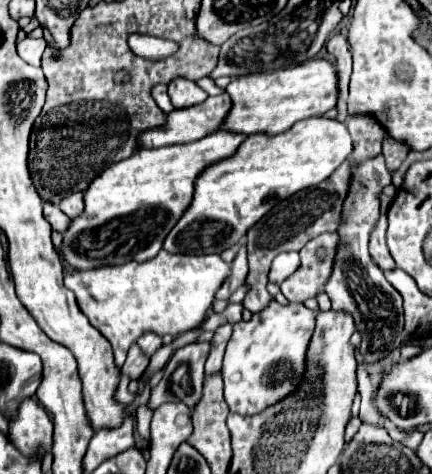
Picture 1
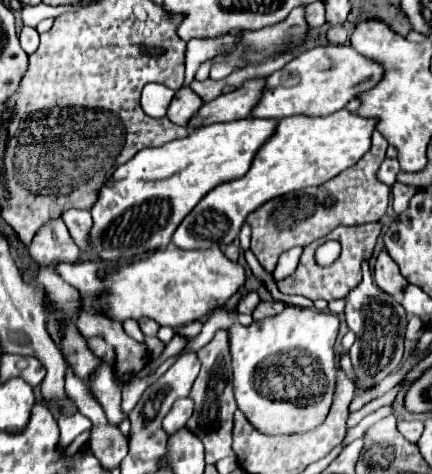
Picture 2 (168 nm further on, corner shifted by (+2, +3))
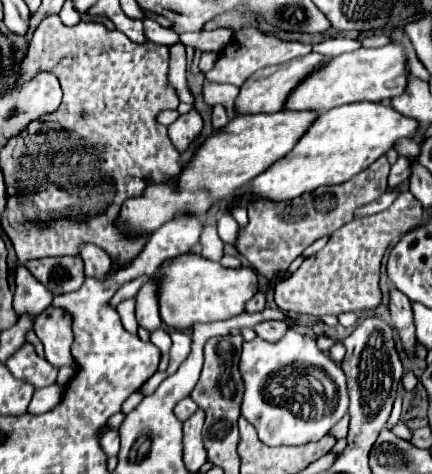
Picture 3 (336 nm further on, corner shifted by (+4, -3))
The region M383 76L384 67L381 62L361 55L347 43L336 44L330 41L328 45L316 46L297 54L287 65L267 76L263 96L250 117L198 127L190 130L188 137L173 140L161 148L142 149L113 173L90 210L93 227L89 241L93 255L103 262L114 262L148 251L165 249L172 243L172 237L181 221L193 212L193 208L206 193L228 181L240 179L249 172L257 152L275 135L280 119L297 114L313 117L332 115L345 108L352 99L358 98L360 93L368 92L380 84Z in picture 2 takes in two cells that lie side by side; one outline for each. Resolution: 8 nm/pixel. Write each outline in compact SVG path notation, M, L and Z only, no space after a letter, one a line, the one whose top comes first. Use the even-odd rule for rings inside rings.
M336 44L313 47L297 54L291 62L266 77L263 96L251 116L283 119L292 115L326 116L345 108L360 93L368 92L380 84L384 76L381 62L358 53L351 45Z
M255 116L213 123L190 130L188 137L173 140L161 148L145 148L136 153L132 160L120 165L113 173L90 210L93 227L89 241L93 255L101 258L103 262L114 262L148 251L165 249L172 243L172 237L181 221L193 212L193 208L206 193L228 181L240 179L249 172L257 152L275 135L278 123L277 119Z

